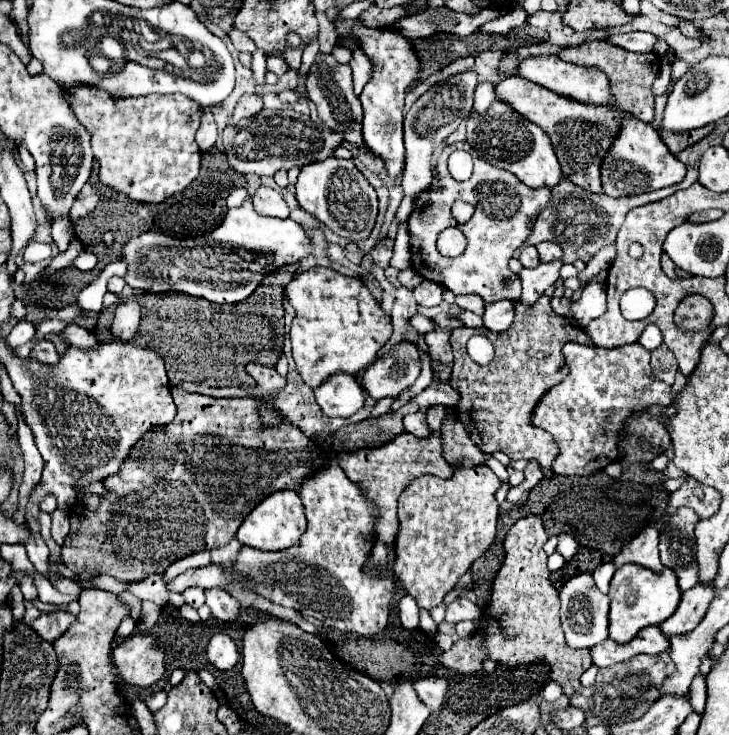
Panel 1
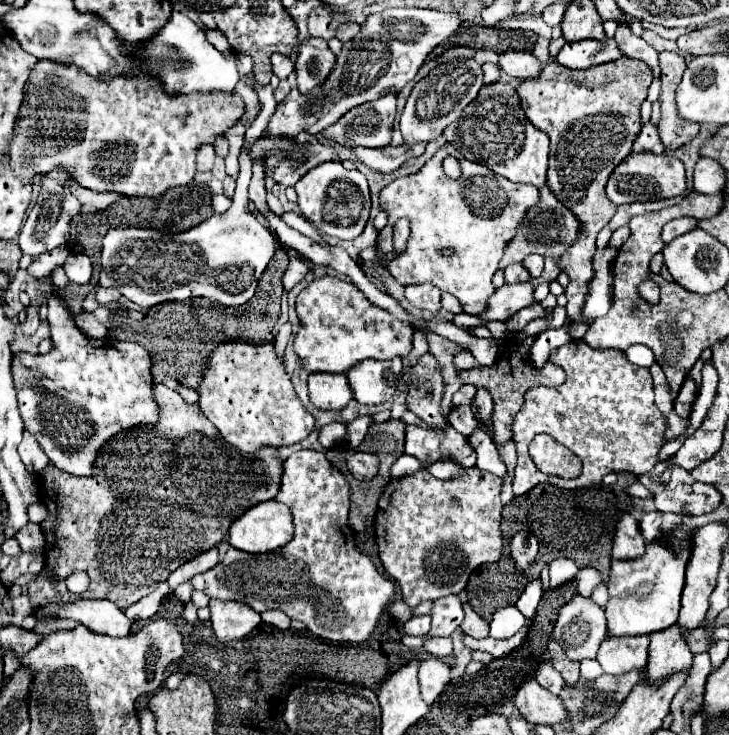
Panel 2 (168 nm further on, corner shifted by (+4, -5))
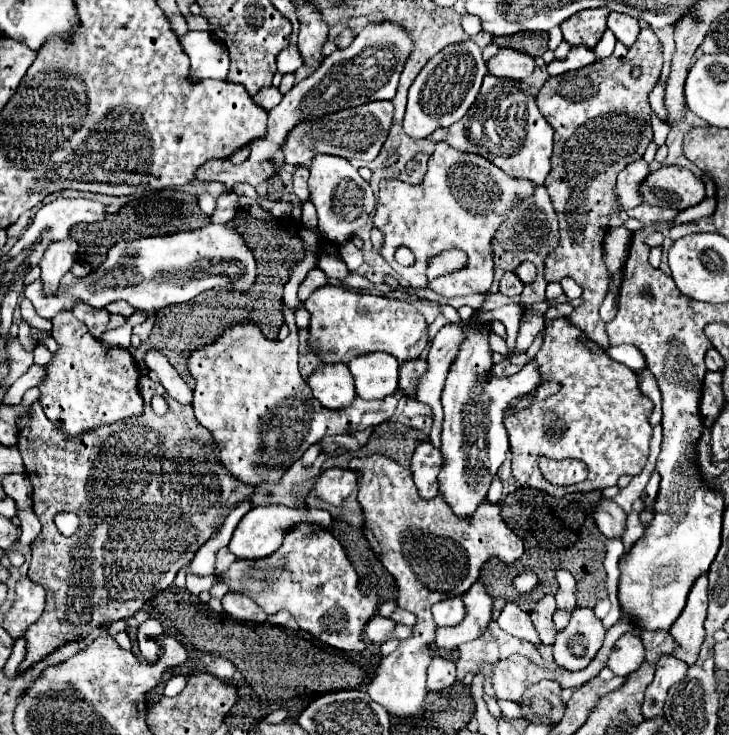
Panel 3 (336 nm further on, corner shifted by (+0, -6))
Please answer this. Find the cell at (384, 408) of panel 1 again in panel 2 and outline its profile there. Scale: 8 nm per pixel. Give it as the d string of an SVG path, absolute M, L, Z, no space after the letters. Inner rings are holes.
M327 423L321 427L319 431L319 443L325 449L335 447L339 441L343 441L347 437L347 425L345 423Z

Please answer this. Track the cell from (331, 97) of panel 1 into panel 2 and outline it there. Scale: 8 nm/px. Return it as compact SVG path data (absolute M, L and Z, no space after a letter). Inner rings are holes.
M307 39L301 43L295 63L297 89L301 93L311 93L317 85L323 85L333 71L335 55L329 51L325 39Z

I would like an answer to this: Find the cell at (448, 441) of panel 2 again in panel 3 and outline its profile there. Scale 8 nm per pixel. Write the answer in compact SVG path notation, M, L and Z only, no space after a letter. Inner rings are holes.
M431 442L417 444L417 450L411 460L411 472L417 484L419 496L423 500L437 496L437 474L441 470L441 462L443 462L441 450L433 448Z

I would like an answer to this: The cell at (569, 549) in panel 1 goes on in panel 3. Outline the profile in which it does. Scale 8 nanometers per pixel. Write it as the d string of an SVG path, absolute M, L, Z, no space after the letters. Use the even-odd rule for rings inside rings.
M559 568L555 572L555 578L559 582L559 592L557 592L557 610L571 610L575 606L575 578Z

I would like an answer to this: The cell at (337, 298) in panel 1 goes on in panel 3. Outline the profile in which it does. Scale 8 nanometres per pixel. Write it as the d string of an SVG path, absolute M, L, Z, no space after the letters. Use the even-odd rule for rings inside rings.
M327 284L309 296L305 308L311 314L309 346L325 364L347 364L353 358L369 352L387 352L399 362L405 362L419 358L429 344L425 316L407 300L373 296L369 292Z

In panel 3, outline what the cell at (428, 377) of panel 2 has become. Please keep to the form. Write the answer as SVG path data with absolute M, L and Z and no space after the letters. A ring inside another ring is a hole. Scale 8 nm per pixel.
M417 358L417 360L409 360L409 362L403 362L399 366L399 388L405 390L409 394L409 398L413 398L413 388L417 384L417 378L427 370L427 362Z

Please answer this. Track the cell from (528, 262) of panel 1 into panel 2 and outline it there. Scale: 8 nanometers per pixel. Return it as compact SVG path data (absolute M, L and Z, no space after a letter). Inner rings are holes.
M511 263L507 269L505 269L505 281L507 283L525 283L529 281L529 271L523 267L523 263Z

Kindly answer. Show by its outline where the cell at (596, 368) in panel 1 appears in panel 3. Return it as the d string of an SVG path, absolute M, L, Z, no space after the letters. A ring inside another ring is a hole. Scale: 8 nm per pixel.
M567 318L545 320L543 330L545 336L535 354L535 362L541 370L541 382L557 382L559 392L545 400L533 400L535 390L531 390L509 404L505 428L509 432L513 454L513 478L523 488L537 488L545 494L565 496L615 486L623 474L639 474L649 456L649 440L653 434L649 414L653 412L653 402L641 394L637 374L611 360L605 350L591 342ZM555 444L557 460L577 458L587 464L589 476L585 482L561 488L543 478L537 458L553 456Z

